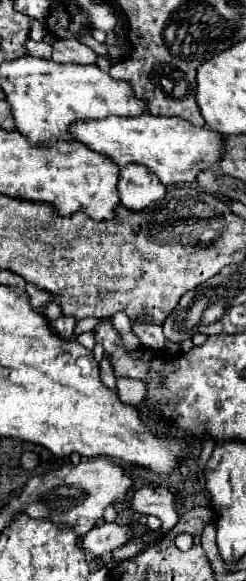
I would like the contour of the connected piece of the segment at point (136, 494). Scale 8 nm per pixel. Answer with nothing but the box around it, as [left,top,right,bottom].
[130,488,176,534]

